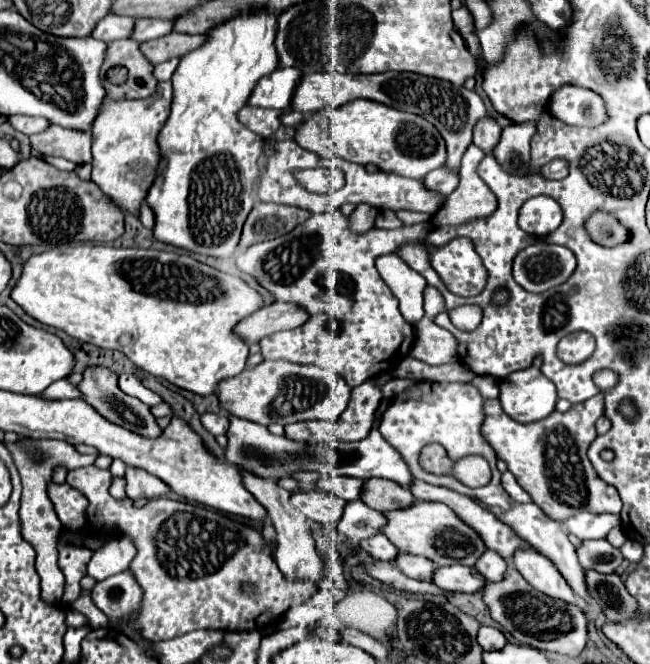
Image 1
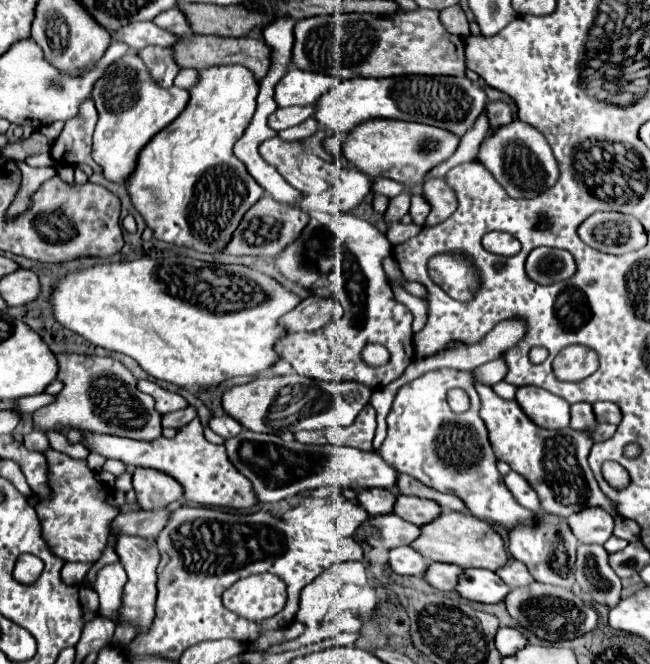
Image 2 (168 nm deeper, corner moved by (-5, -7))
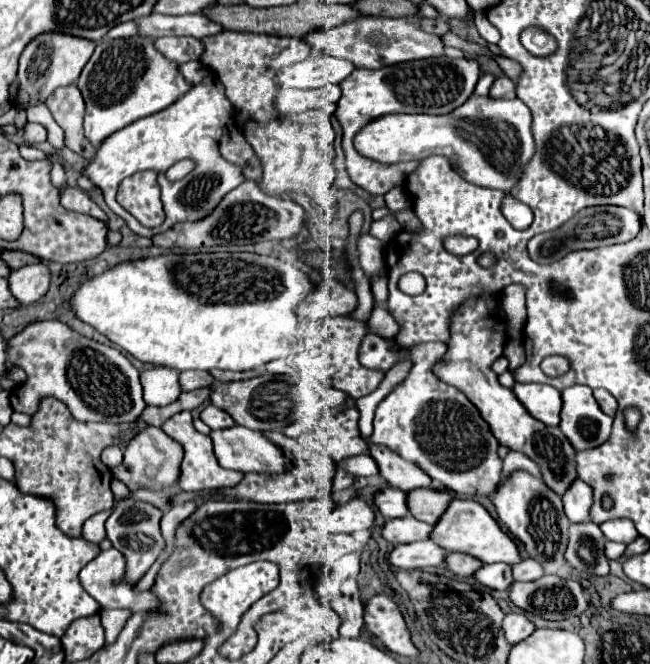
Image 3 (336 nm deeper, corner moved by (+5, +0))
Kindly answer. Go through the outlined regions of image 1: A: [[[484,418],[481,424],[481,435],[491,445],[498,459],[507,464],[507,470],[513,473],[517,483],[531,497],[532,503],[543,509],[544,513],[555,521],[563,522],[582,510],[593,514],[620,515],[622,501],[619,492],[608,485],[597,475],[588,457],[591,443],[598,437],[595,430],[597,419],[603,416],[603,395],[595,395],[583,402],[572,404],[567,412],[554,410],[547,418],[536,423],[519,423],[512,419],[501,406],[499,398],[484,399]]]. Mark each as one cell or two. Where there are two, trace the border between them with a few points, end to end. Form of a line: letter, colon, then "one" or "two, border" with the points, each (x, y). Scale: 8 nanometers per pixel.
A: one

